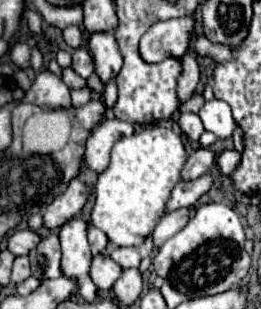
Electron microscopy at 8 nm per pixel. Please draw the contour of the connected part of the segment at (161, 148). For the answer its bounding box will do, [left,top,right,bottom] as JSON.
[90,124,186,246]

